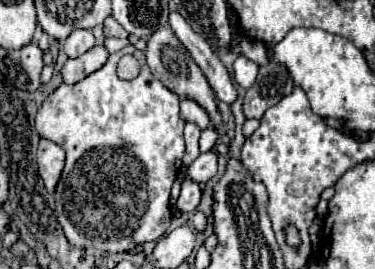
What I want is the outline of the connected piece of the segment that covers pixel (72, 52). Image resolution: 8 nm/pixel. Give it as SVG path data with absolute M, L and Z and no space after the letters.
M76 29L64 41L64 53L68 57L80 57L92 47L94 47L94 35L90 29Z

